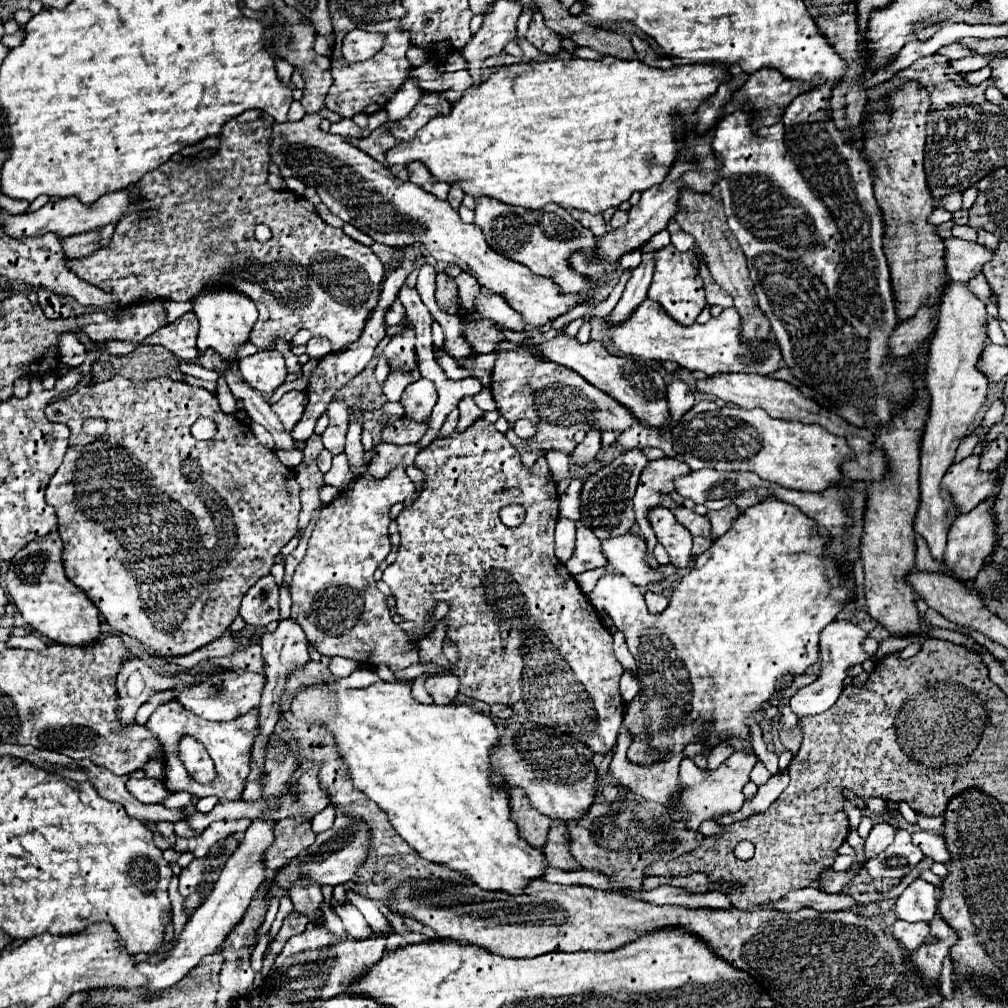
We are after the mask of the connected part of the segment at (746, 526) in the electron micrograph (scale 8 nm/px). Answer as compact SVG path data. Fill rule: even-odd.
M767 498L767 500L747 508L745 512L739 514L735 524L721 538L717 538L701 556L695 558L695 564L693 564L691 572L685 574L683 580L673 588L673 596L669 600L669 606L659 614L651 614L647 610L645 598L643 598L643 592L641 592L639 586L631 584L625 576L619 576L615 572L605 572L599 578L597 586L589 592L591 604L597 606L597 608L607 610L613 624L625 634L627 648L635 658L637 682L641 686L643 696L647 698L645 708L643 708L647 736L649 736L647 744L649 744L649 752L651 754L657 752L659 760L665 760L665 758L669 758L669 756L673 756L677 752L683 752L687 744L697 744L701 740L709 740L713 736L721 736L721 734L727 734L729 738L739 738L739 740L751 742L753 734L751 734L751 728L747 726L747 720L749 718L761 720L765 716L765 710L767 710L767 704L769 704L771 696L775 696L779 690L787 688L787 684L791 682L793 676L803 674L811 664L815 664L819 660L819 648L817 648L819 634L841 612L841 606L843 606L845 598L849 598L849 592L847 592L847 588L841 586L843 578L837 572L837 568L833 566L833 562L823 556L823 546L827 542L827 532L821 530L821 534L819 534L817 530L813 530L813 526L815 526L815 522L809 516L805 516L799 508L795 508L791 504L785 504L781 500L775 500L775 498ZM705 728L709 728L709 732L703 736Z

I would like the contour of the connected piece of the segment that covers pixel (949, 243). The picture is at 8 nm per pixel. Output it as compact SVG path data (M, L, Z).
M959 238L945 240L945 266L951 280L969 282L993 258L993 250Z

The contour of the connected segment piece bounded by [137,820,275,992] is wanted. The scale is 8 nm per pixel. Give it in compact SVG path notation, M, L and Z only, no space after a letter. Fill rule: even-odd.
M253 820L253 824L245 832L243 842L239 842L237 850L231 854L231 858L227 860L225 868L221 870L221 876L215 882L213 892L195 910L195 914L189 918L185 930L177 938L175 948L171 950L171 954L159 966L151 966L149 962L139 962L137 964L137 970L147 976L147 984L143 986L143 988L147 988L147 992L155 992L155 990L163 990L163 988L175 986L205 956L211 956L211 954L219 952L219 948L225 942L225 938L229 936L231 928L235 928L239 924L239 920L243 918L243 914L247 912L247 908L249 908L249 904L251 904L251 900L253 900L259 884L263 884L263 880L265 880L263 852L271 846L273 826L275 826L275 822Z

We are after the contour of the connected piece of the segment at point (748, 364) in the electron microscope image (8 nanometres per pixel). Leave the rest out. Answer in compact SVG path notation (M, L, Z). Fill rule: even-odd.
M643 300L641 306L637 306L631 316L619 324L611 324L609 316L605 318L603 326L609 334L609 340L615 344L617 350L629 356L639 356L643 360L671 360L677 362L689 370L711 374L721 372L751 372L751 374L771 374L777 368L783 366L779 346L769 342L753 342L753 346L747 346L739 340L741 334L741 322L739 314L735 314L735 308L725 308L717 318L711 318L707 324L691 324L681 326L663 312L663 308L653 300Z

